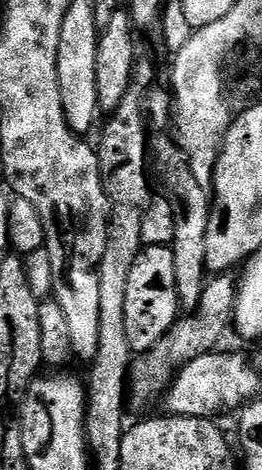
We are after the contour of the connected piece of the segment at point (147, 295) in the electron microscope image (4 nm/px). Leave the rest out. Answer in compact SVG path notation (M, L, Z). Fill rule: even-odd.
M148 245L136 255L128 275L128 292L124 299L124 327L128 327L131 354L146 353L170 330L180 317L176 295L176 262L168 245Z

